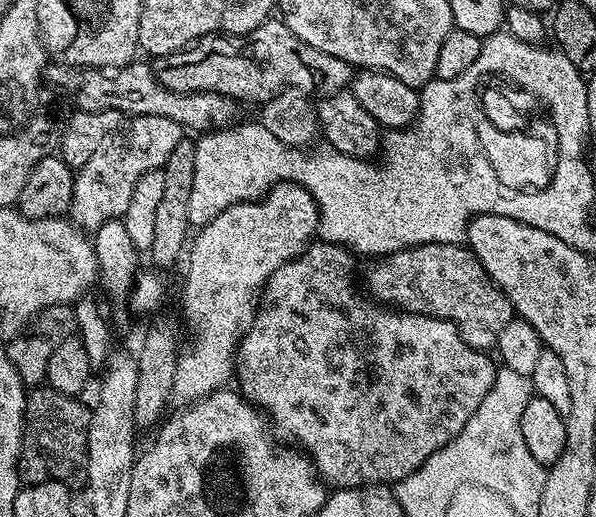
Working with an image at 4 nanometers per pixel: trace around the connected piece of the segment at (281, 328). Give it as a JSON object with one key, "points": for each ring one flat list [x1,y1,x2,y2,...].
{"points":[[315,241,302,255,281,265,281,269,277,269,277,273,269,277,253,325,243,334,237,348,237,379,239,375,238,386,243,398,248,403,254,403,258,410,266,414,274,430,287,438,284,440,302,448,307,458,314,463,320,480,335,489,394,485,409,477,409,473,425,465,425,461,433,457,437,449,449,445,449,441,453,441,453,437,457,437,457,433,465,429,465,421,469,421,469,417,477,413,477,405,481,405,481,401,485,401,485,393,493,389,497,370,496,360,492,356,491,360,487,351,478,351,476,347,466,343,455,323,435,319,431,315,415,315,411,311,392,309,365,297,362,290,359,292,355,288,355,279,351,276,351,270,355,267,354,258,356,256,343,245]]}

